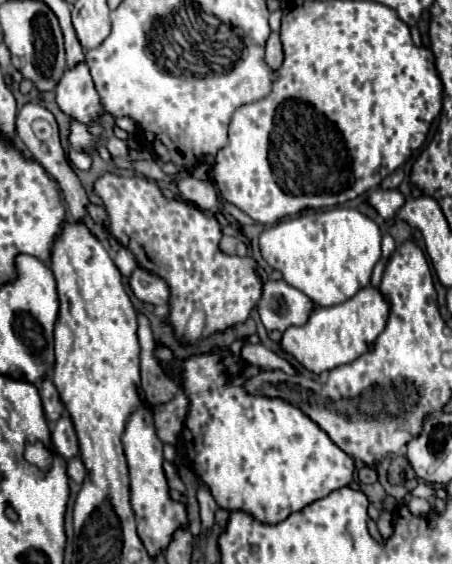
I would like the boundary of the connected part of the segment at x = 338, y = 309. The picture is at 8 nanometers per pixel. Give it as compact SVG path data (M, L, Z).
M363 288L353 298L331 306L331 308L315 308L307 324L291 326L283 332L281 348L291 354L297 362L301 362L309 372L323 374L341 364L349 364L357 360L367 348L375 342L375 338L383 332L389 314L389 304L377 288Z

